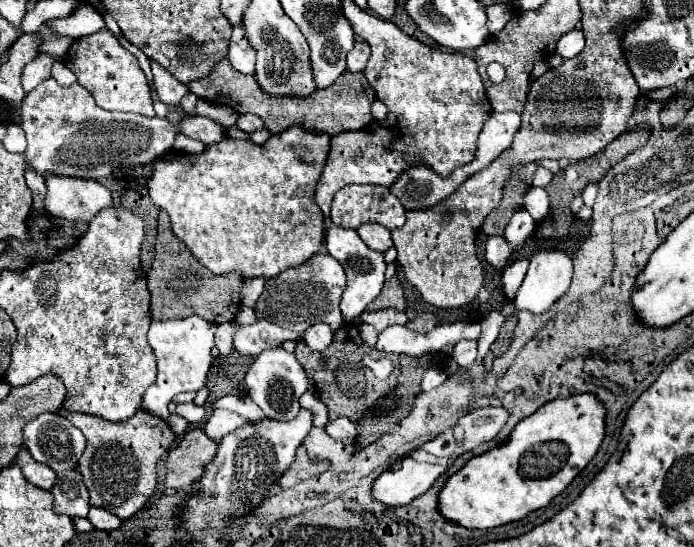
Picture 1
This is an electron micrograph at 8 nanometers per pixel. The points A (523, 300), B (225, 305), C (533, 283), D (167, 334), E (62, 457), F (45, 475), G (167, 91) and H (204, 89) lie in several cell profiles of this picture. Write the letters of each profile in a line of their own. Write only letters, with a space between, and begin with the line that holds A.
A C
B
D
E
F
G
H

